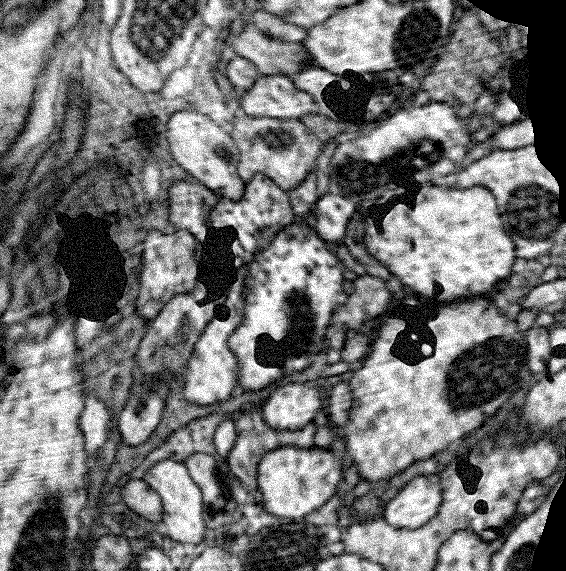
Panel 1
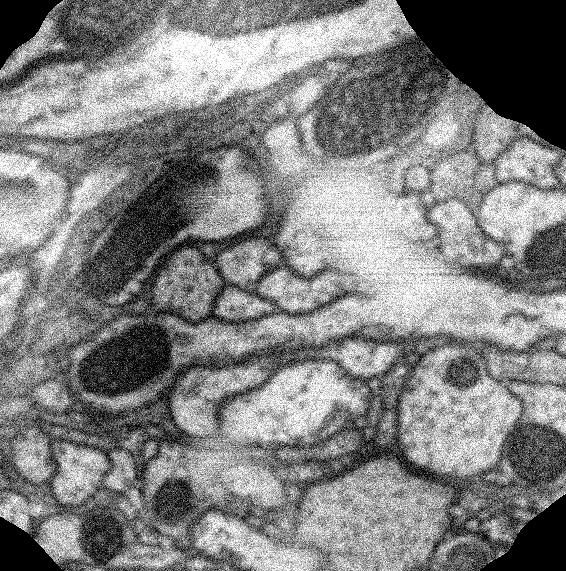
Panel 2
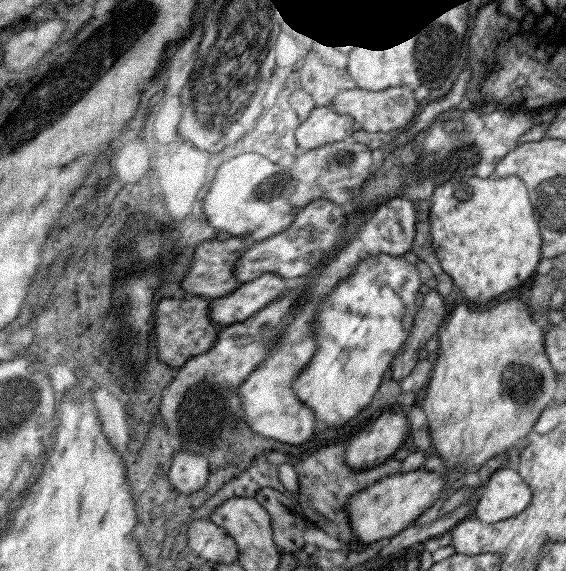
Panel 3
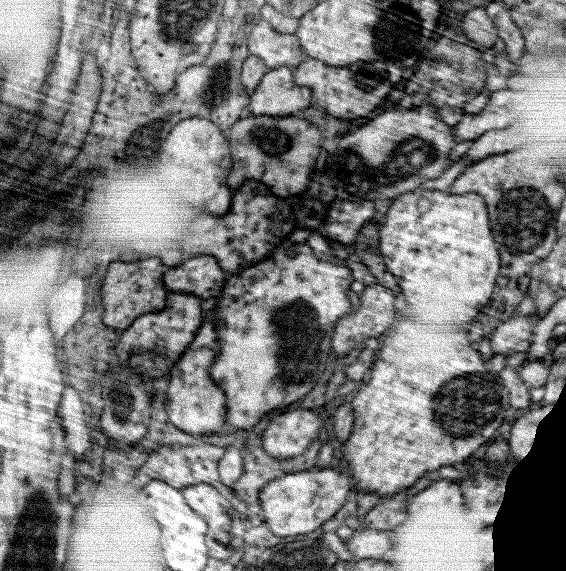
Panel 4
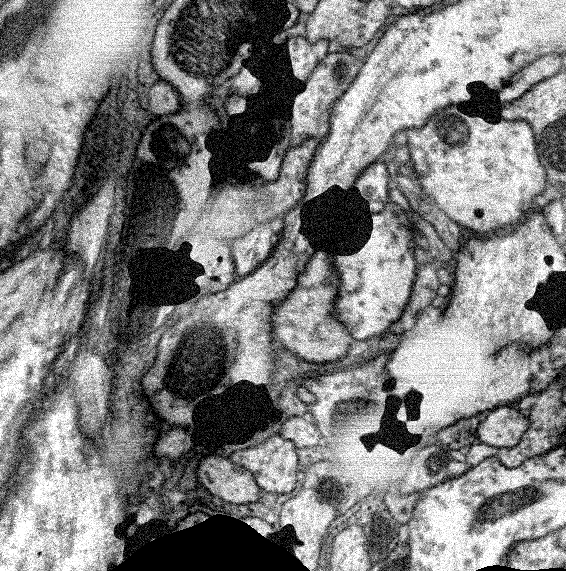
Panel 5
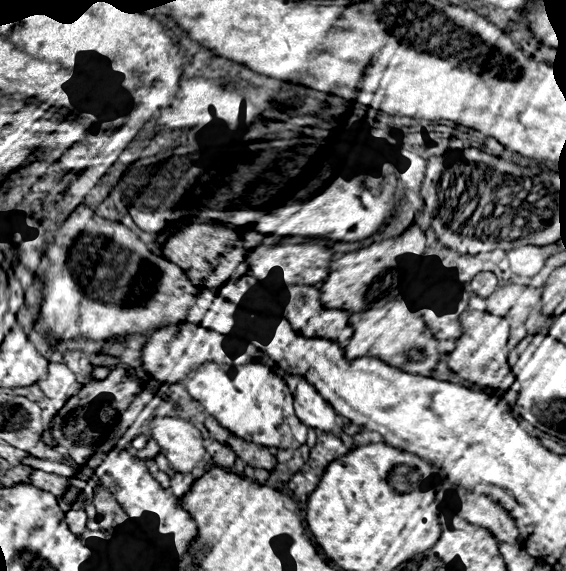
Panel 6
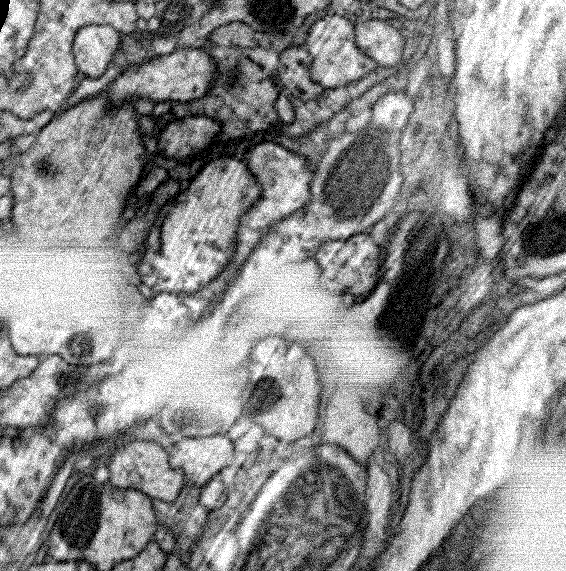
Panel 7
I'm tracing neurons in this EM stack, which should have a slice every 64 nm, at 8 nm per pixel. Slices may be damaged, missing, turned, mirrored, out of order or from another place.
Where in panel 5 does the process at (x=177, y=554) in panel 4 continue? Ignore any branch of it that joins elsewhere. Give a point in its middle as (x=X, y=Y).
(x=274, y=465)

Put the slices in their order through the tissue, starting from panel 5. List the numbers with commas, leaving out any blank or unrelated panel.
5, 6, 2, 7, 3, 1, 4

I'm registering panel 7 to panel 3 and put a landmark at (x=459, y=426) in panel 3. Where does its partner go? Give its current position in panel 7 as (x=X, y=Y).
(x=118, y=130)

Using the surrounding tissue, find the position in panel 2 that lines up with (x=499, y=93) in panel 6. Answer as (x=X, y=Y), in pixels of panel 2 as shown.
(x=339, y=20)

